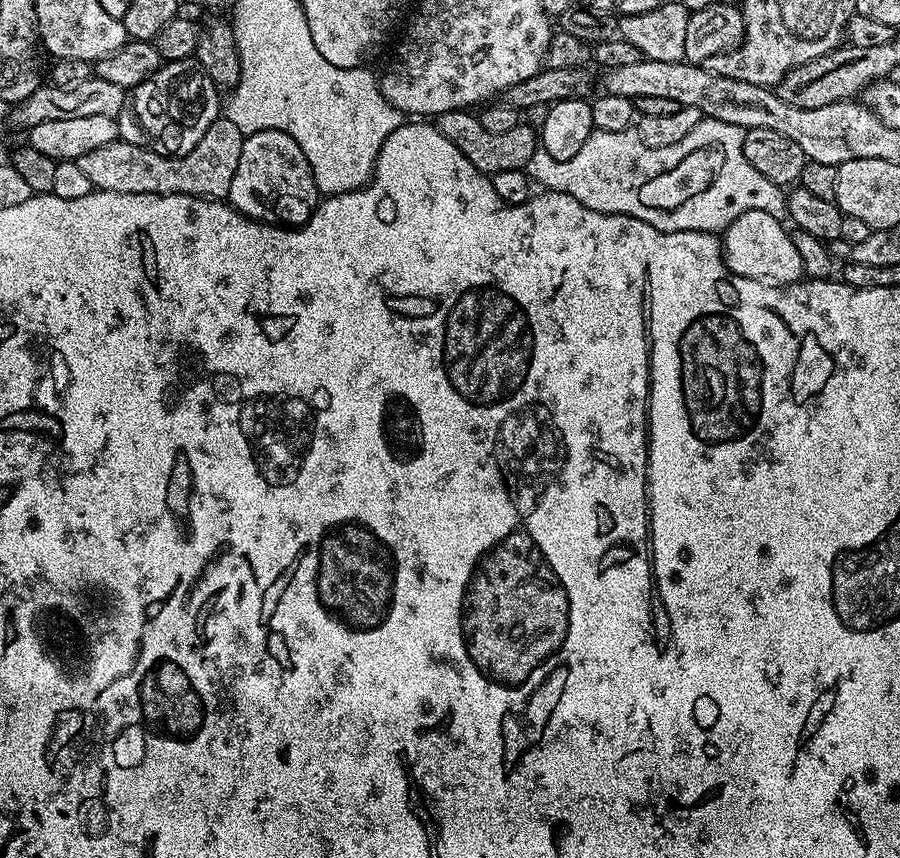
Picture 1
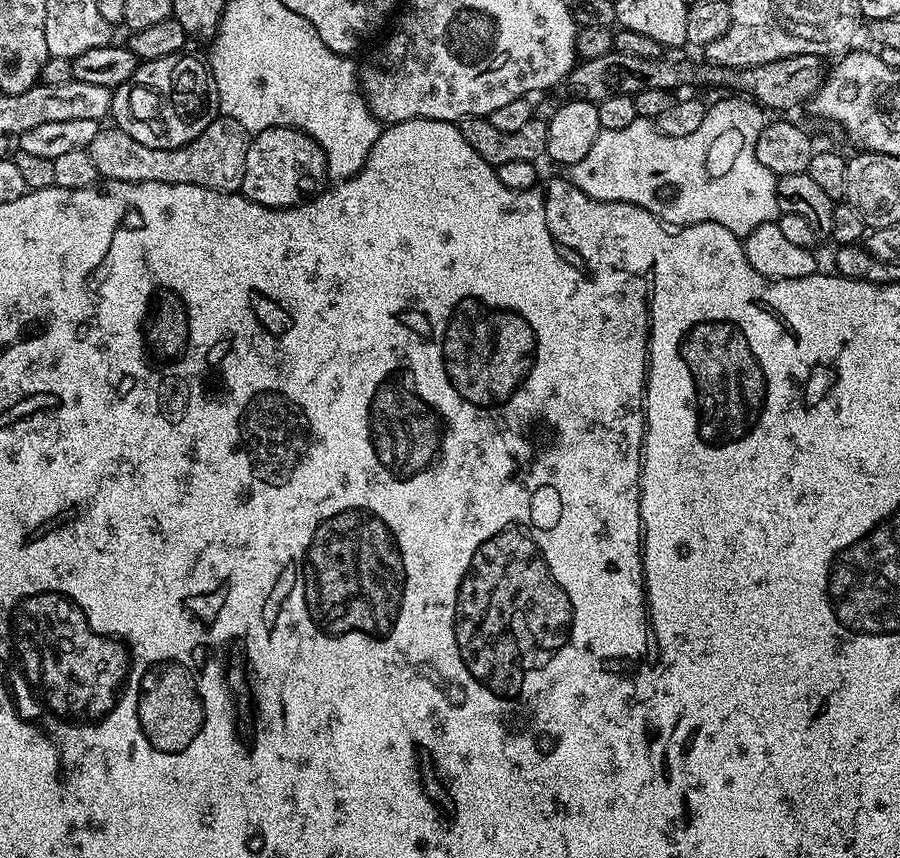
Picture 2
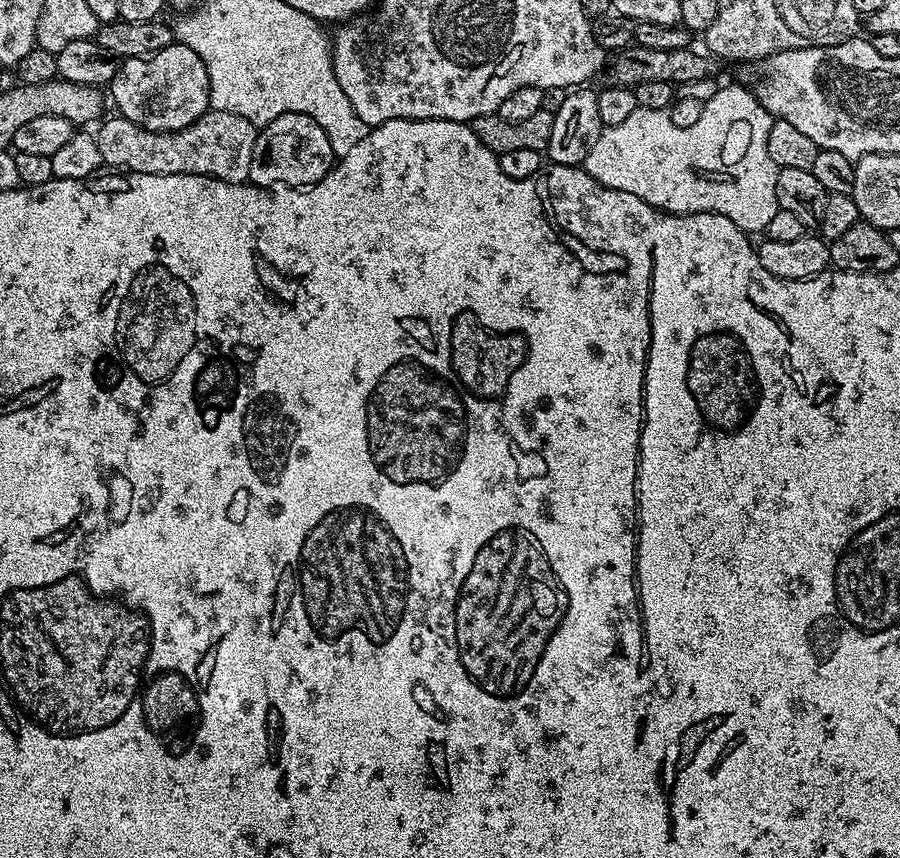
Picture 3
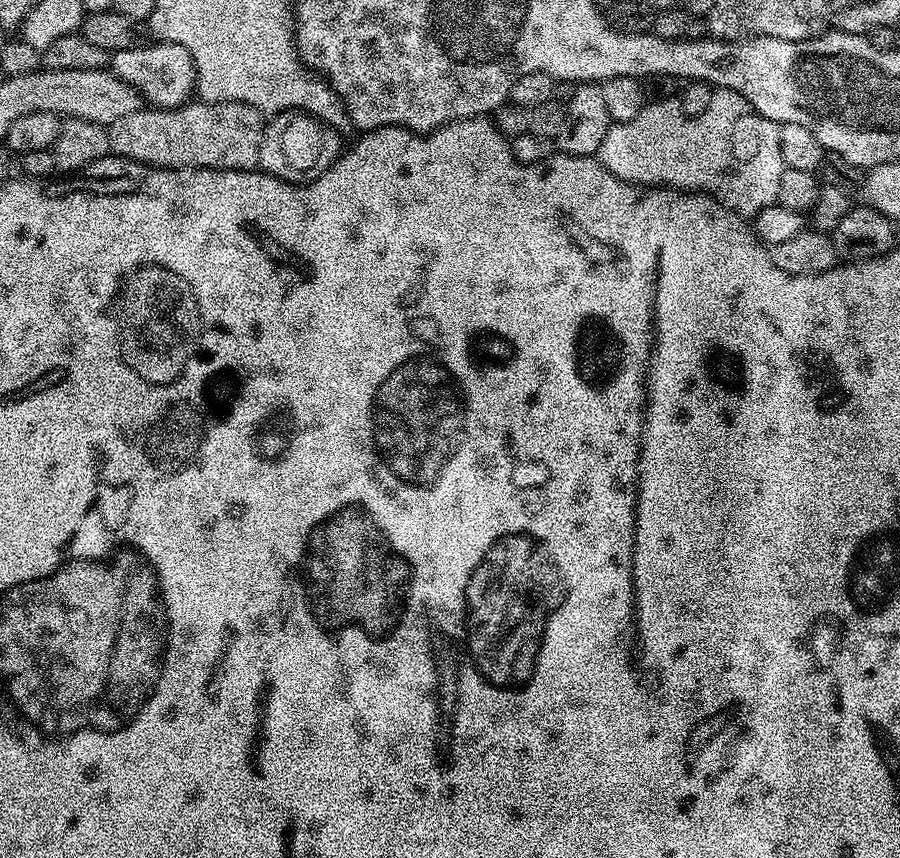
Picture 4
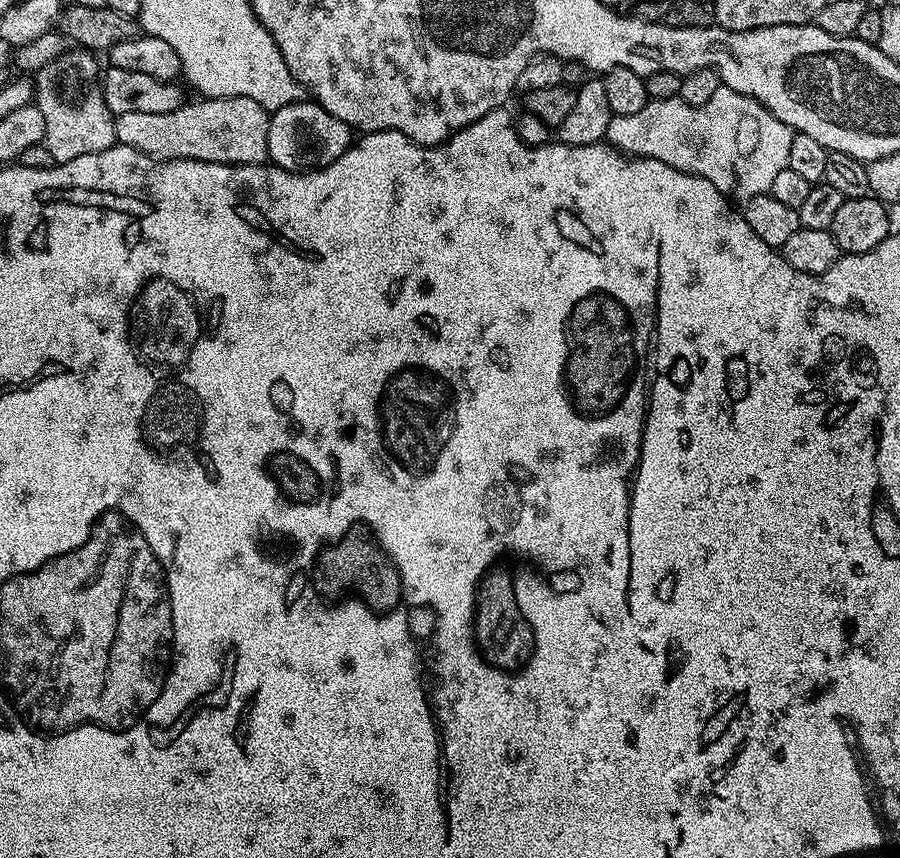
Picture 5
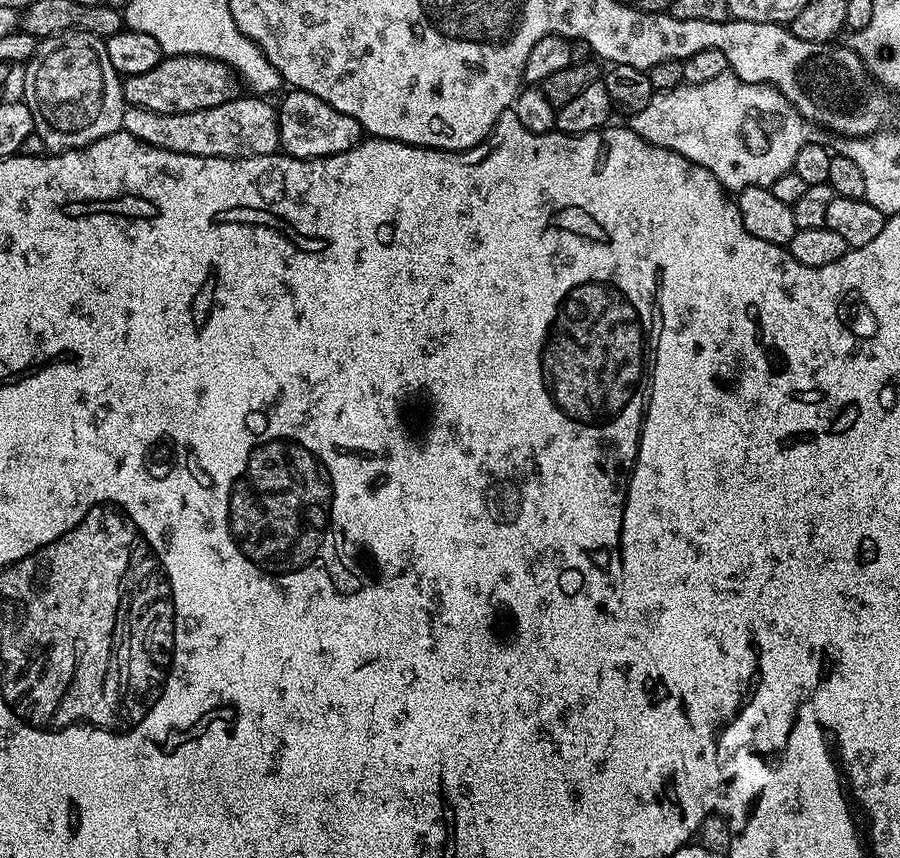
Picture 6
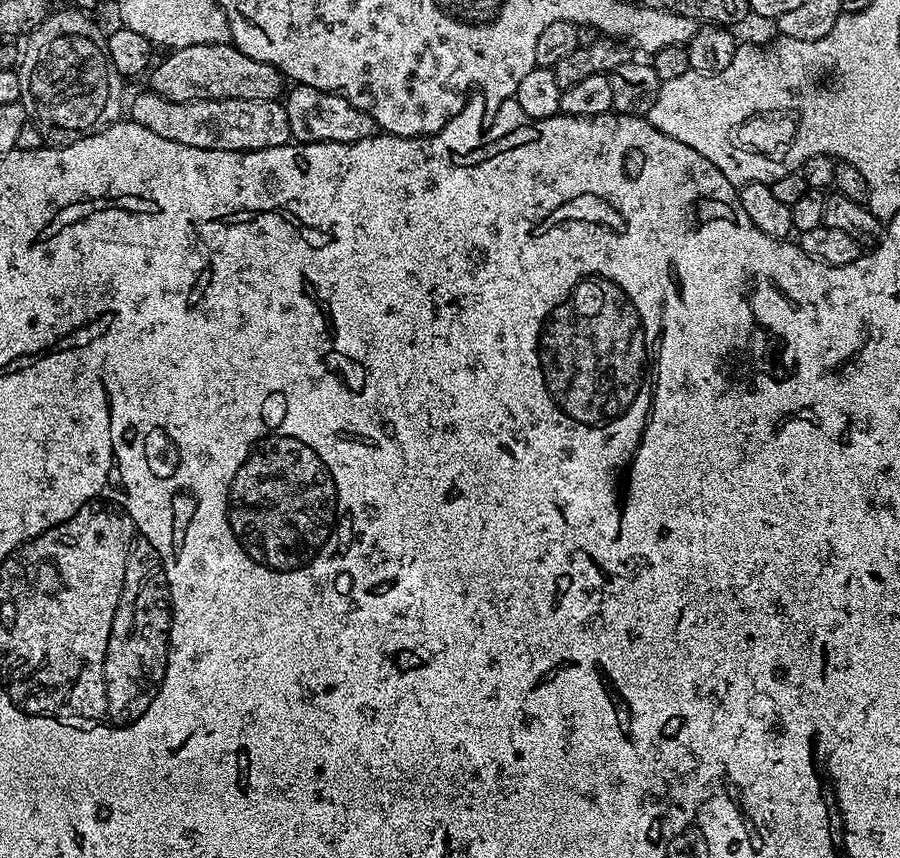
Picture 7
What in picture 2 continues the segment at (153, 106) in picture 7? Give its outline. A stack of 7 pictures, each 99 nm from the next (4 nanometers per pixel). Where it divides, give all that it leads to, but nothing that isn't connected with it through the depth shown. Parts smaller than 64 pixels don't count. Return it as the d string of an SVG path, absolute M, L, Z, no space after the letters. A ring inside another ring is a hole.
M220 116L212 120L210 126L206 126L206 130L202 130L202 134L198 134L198 138L194 138L181 148L158 150L154 146L142 146L142 142L134 142L134 138L130 138L130 134L126 134L120 128L104 126L101 127L98 134L94 134L94 138L88 143L86 150L90 154L90 162L94 162L97 173L105 181L170 182L171 184L193 184L219 192L240 192L249 143L249 133L245 132L242 126L238 126L238 122Z

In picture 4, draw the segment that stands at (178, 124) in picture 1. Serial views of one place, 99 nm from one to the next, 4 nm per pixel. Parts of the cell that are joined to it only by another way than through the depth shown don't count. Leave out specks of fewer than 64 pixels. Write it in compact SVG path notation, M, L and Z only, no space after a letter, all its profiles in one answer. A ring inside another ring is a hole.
M163 42L141 43L130 50L111 53L110 70L122 82L134 86L149 105L156 108L180 108L193 99L196 91L196 67L194 58L186 46Z

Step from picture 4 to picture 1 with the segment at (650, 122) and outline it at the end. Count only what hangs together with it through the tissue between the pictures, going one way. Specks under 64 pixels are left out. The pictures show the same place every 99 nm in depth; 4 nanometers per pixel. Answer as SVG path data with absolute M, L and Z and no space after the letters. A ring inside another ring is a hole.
M701 118L698 126L694 126L694 130L690 130L690 134L686 134L686 138L682 138L682 142L674 142L674 146L651 148L642 142L642 138L635 130L627 132L598 132L593 130L590 138L586 138L582 150L578 150L578 154L574 154L574 158L559 160L558 158L550 158L550 154L546 154L542 150L537 150L534 158L530 158L526 171L541 189L550 192L565 192L574 198L578 198L578 202L582 202L582 206L590 206L590 210L598 210L606 214L633 216L663 232L711 232L720 234L723 233L725 228L731 226L734 218L738 218L738 214L746 214L746 210L766 210L766 214L774 214L774 218L784 220L788 215L788 201L785 189L779 184L770 182L770 178L758 174L758 170L754 170L754 166L750 166L750 162L744 153L744 134L745 129L734 126L730 122L718 122L717 120Z

